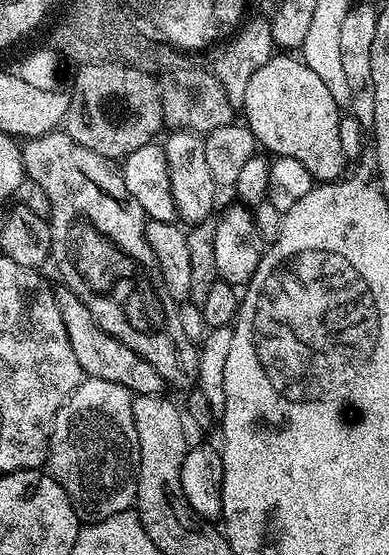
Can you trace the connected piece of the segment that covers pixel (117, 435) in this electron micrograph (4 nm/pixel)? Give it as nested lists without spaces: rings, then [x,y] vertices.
[[[85,378],[65,400],[52,423],[52,433],[48,439],[48,458],[46,471],[66,490],[74,506],[76,516],[84,524],[102,522],[119,512],[129,511],[134,500],[131,495],[124,496],[124,463],[133,459],[136,447],[134,414],[132,413],[133,393],[118,382]]]

